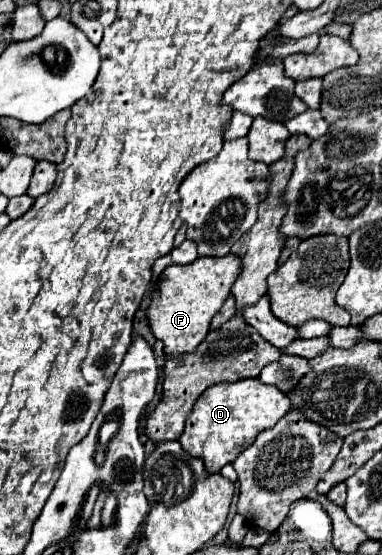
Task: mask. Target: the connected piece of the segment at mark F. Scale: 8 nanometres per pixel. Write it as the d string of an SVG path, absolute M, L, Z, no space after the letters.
M226 254L220 258L198 256L188 266L168 266L160 274L146 316L152 334L164 342L164 352L168 358L194 352L202 338L206 338L210 330L210 320L222 308L234 280L238 278L240 268L242 262L234 254Z

